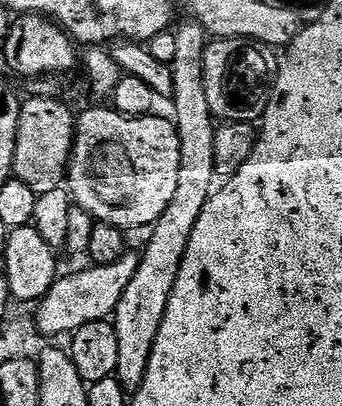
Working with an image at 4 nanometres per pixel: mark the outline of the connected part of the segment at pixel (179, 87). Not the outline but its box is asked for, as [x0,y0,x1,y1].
[113,18,217,390]

